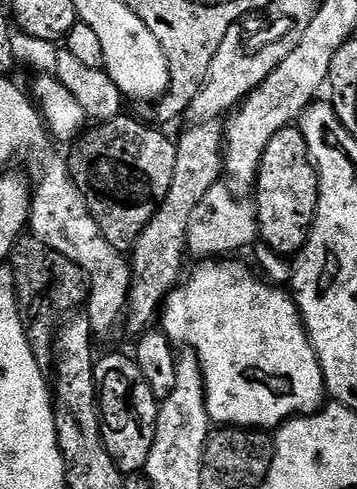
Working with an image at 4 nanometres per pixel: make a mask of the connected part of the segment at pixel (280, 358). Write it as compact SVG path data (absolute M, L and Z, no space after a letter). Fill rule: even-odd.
M203 259L194 277L187 284L179 283L166 297L160 312L160 328L175 345L195 351L203 369L208 370L209 395L214 397L222 392L222 404L214 399L207 403L207 414L215 425L274 430L297 415L309 416L323 407L328 396L326 378L293 295L287 289L285 292L274 284L265 284L252 269L230 260L233 259Z

